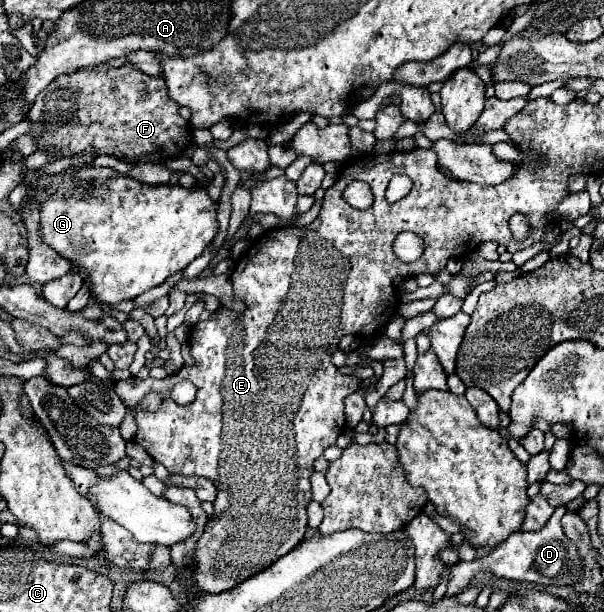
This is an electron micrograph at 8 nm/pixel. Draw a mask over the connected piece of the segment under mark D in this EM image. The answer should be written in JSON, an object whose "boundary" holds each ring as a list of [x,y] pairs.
{"boundary":[[[556,508],[556,512],[552,514],[552,520],[548,520],[548,524],[542,530],[516,532],[516,536],[510,536],[508,540],[504,540],[504,544],[494,548],[484,558],[474,558],[470,562],[458,562],[452,568],[446,596],[454,596],[454,594],[462,592],[468,586],[468,582],[472,580],[472,576],[482,570],[488,570],[500,578],[524,580],[524,582],[534,582],[534,584],[542,584],[542,586],[574,586],[584,576],[584,562],[578,554],[576,544],[572,540],[568,540],[568,536],[564,534],[564,530],[560,526],[560,518],[564,516],[564,512],[566,512],[566,508]]]}

